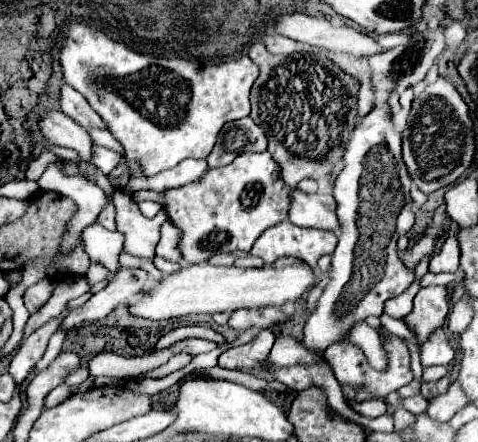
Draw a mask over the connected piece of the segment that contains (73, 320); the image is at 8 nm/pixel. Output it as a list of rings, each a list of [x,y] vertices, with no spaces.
[[[122,267],[118,273],[114,273],[114,279],[108,283],[106,289],[94,293],[82,307],[72,309],[66,319],[60,323],[60,329],[66,333],[80,323],[94,323],[110,315],[118,305],[128,303],[130,297],[138,295],[142,287],[146,287],[148,273],[142,269],[126,269]]]

